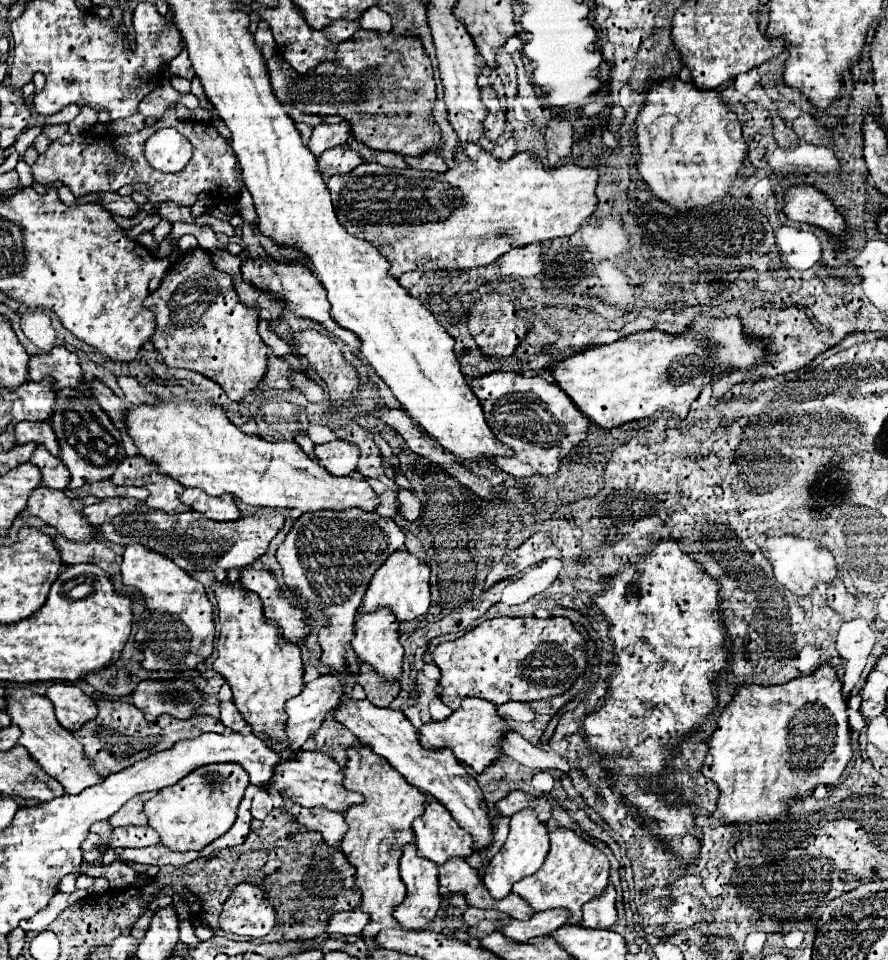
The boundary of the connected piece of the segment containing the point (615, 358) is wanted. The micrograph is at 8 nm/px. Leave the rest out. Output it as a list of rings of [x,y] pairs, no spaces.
[[[698,316],[690,334],[664,334],[660,330],[636,332],[612,344],[594,346],[574,354],[552,370],[552,378],[574,402],[574,406],[602,428],[650,418],[658,410],[668,410],[686,418],[690,404],[698,398],[704,382],[710,382],[708,342],[718,342],[716,362],[730,368],[748,368],[766,358],[766,346],[760,340],[748,340],[736,316],[708,318]]]

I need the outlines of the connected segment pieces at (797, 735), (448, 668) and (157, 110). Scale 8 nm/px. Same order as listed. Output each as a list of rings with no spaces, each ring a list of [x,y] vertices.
[[[822,664],[812,674],[780,686],[738,686],[706,744],[708,754],[702,774],[714,780],[720,790],[714,818],[724,824],[748,826],[748,822],[770,822],[780,814],[786,814],[788,802],[796,796],[810,794],[818,784],[836,784],[852,758],[848,706],[836,670],[832,664]]]
[[[568,618],[484,620],[462,638],[440,644],[432,658],[442,672],[440,700],[452,710],[458,710],[460,702],[470,696],[490,700],[496,706],[510,700],[532,702],[560,696],[588,666],[586,640]]]
[[[164,78],[158,86],[156,86],[156,90],[152,92],[152,94],[148,94],[148,98],[144,98],[144,102],[140,104],[140,114],[142,116],[152,116],[154,120],[160,120],[162,118],[162,114],[164,114],[164,110],[168,108],[168,106],[172,106],[172,104],[184,104],[186,108],[190,108],[190,110],[194,110],[200,102],[198,102],[198,98],[194,96],[194,94],[178,94],[174,88],[172,88],[172,84],[170,84],[170,80],[168,78]]]

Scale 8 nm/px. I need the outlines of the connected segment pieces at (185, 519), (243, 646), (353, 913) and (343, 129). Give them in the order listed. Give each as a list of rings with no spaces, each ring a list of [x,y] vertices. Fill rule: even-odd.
[[[126,498],[102,500],[100,504],[88,506],[84,510],[84,516],[100,528],[102,536],[108,542],[122,546],[142,544],[144,548],[170,558],[178,568],[186,572],[244,568],[268,550],[270,540],[284,526],[284,516],[278,510],[268,510],[258,516],[246,516],[236,522],[212,522],[200,512],[166,514],[164,510],[148,508],[146,502]]]
[[[214,582],[214,594],[218,600],[220,636],[216,644],[218,658],[214,670],[230,684],[234,704],[250,724],[252,732],[266,740],[284,760],[298,758],[298,752],[290,752],[290,744],[284,732],[286,726],[286,700],[298,696],[304,690],[304,664],[302,652],[296,644],[288,644],[278,628],[268,622],[260,610],[260,598],[244,588],[230,588],[226,582]]]
[[[350,910],[350,912],[340,912],[332,916],[332,922],[328,922],[326,932],[336,932],[344,936],[360,936],[364,926],[368,924],[370,916],[362,910]]]
[[[340,122],[340,124],[318,124],[312,130],[308,148],[318,158],[324,150],[334,148],[334,146],[342,146],[348,140],[350,132],[352,132],[352,128],[350,128],[348,122]]]

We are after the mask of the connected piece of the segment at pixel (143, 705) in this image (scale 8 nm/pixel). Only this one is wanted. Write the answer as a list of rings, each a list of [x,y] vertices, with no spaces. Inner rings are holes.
[[[176,678],[140,682],[140,686],[136,686],[136,694],[132,694],[132,702],[142,710],[146,720],[156,720],[160,714],[190,718],[204,700],[190,680]]]

